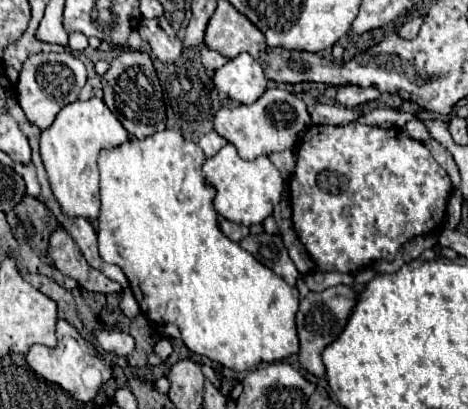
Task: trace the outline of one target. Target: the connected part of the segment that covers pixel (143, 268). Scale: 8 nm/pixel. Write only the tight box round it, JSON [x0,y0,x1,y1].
[99,129,299,371]

